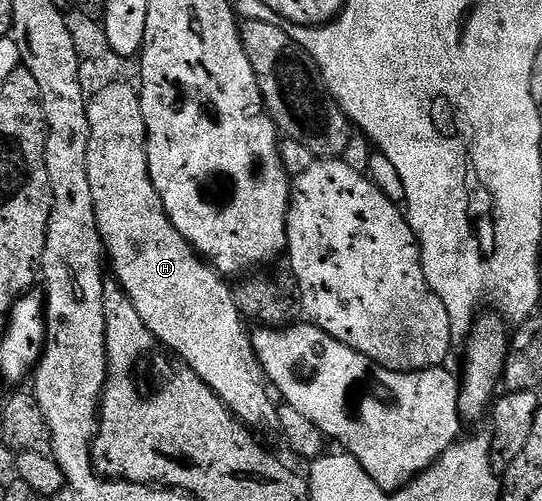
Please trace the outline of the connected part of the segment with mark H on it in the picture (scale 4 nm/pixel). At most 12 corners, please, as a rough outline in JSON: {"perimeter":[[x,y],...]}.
{"perimeter":[[138,89],[88,97],[112,279],[242,424],[278,405],[233,288],[149,181]]}

